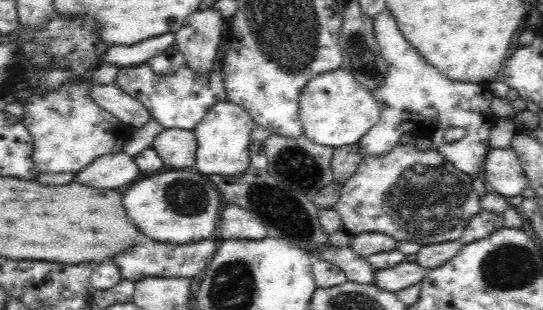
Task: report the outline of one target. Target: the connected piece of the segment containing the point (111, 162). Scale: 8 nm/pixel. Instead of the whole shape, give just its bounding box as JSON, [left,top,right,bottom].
[76,153,142,189]

